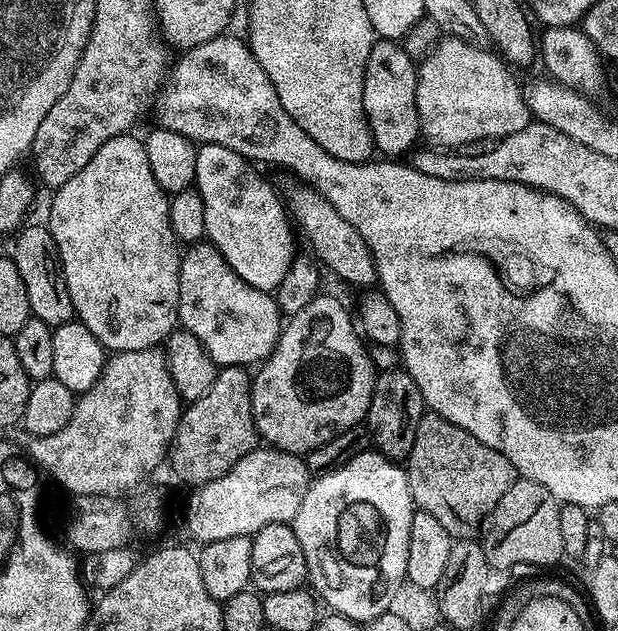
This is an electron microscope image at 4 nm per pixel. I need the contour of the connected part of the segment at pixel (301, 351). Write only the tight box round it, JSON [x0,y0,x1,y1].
[250,295,376,454]

